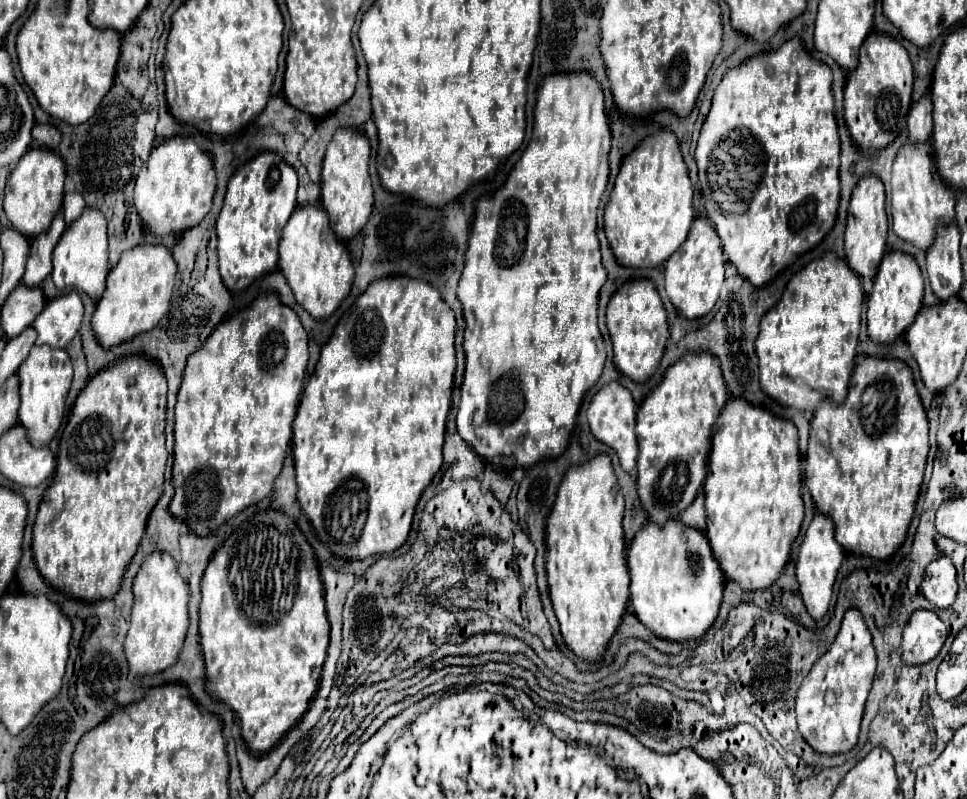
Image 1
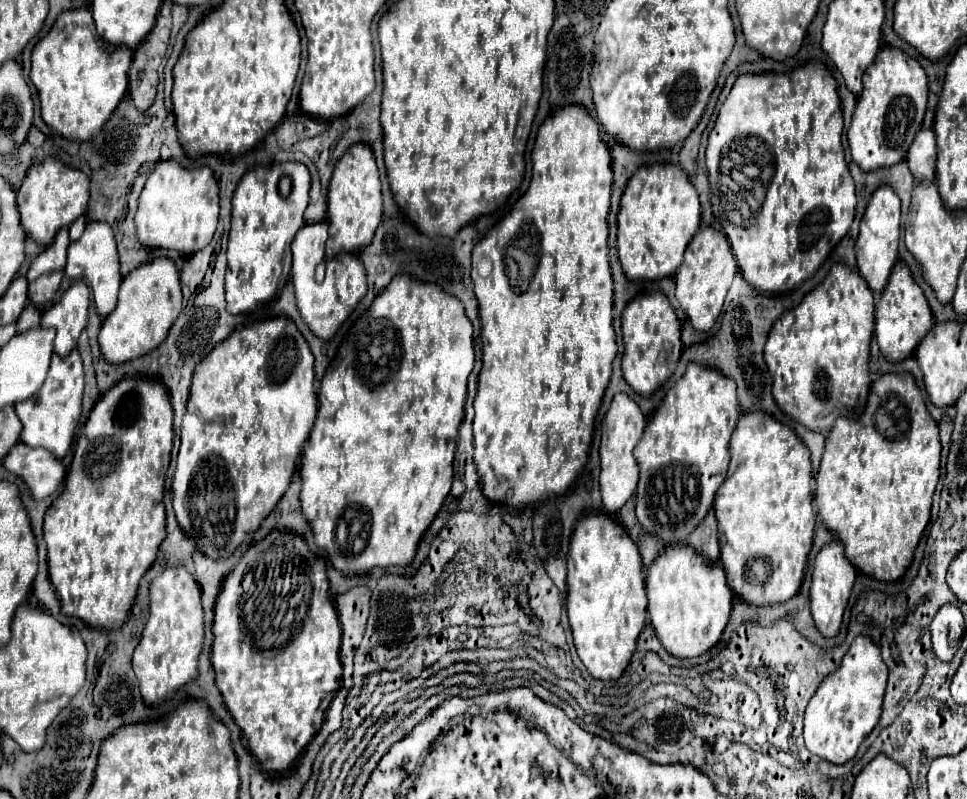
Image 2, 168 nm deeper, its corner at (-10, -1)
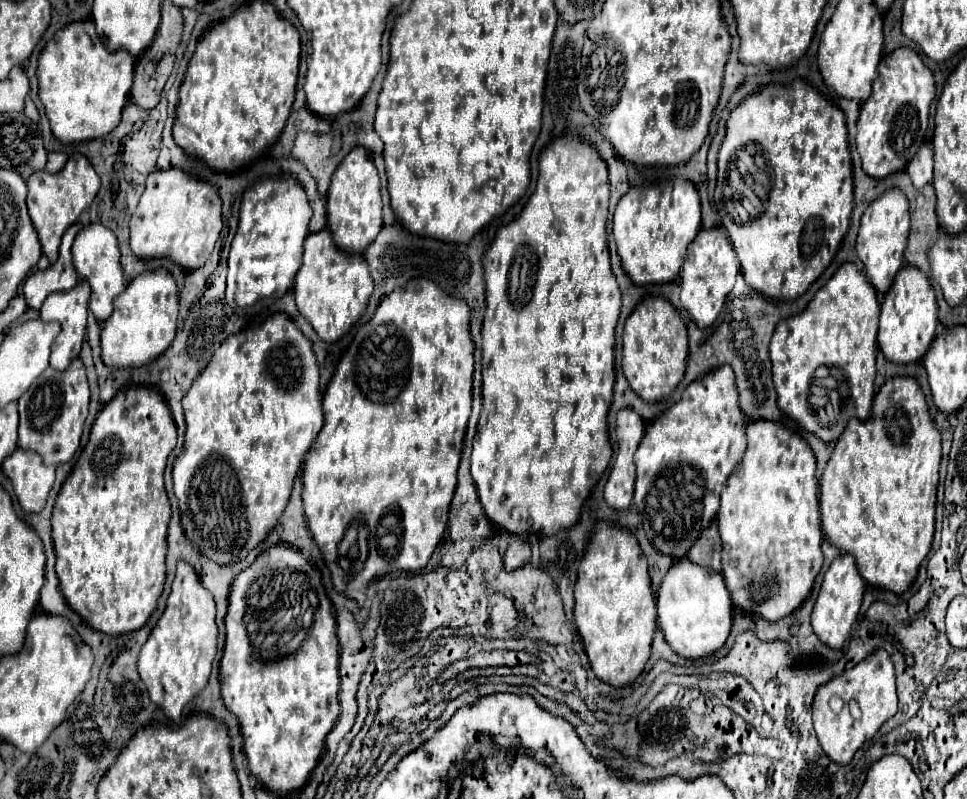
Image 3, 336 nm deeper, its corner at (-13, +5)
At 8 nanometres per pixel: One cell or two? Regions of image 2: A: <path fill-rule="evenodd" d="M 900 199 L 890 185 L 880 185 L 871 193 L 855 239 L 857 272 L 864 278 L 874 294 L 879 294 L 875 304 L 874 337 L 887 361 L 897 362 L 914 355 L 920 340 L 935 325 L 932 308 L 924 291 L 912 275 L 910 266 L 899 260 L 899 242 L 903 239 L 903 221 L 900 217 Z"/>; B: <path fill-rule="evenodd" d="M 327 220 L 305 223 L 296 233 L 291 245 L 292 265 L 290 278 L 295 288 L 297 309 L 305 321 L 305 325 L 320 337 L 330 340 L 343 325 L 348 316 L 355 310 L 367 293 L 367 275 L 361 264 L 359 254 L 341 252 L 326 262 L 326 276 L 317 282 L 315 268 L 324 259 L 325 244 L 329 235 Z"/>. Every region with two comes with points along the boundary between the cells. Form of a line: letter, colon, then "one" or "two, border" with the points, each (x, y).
A: two, border (898, 259), (893, 264), (882, 290), (878, 293)
B: one

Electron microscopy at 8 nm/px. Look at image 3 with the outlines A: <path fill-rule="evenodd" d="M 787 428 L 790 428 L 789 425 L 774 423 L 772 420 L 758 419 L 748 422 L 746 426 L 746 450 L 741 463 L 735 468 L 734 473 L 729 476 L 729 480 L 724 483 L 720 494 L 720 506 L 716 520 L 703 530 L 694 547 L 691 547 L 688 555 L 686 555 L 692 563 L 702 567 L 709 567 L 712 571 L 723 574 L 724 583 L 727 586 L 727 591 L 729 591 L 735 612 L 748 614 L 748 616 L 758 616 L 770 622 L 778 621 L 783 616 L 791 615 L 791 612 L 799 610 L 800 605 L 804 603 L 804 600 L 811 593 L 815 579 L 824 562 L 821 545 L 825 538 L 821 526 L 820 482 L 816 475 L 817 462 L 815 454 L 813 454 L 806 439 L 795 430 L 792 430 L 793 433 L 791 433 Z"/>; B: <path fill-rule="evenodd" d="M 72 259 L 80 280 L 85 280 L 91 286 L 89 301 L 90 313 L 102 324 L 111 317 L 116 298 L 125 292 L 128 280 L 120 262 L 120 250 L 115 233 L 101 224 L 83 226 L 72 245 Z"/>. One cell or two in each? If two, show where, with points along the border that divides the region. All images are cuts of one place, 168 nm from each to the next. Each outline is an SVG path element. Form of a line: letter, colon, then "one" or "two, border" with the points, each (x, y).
A: two, border (716, 520), (715, 525), (721, 544), (720, 571)
B: one

